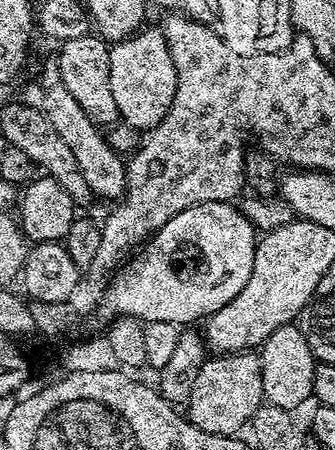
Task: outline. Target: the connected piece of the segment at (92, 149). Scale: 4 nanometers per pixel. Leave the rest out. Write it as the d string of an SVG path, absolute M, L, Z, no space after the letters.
M51 61L43 67L43 103L41 110L47 116L49 125L57 129L61 141L69 145L73 157L77 157L77 165L81 169L81 177L85 177L85 185L89 185L92 196L98 199L118 201L123 198L123 190L127 187L127 165L124 156L114 151L110 138L101 132L100 124L93 122L89 113L73 101L73 93L65 89L65 81L61 81L58 62Z

